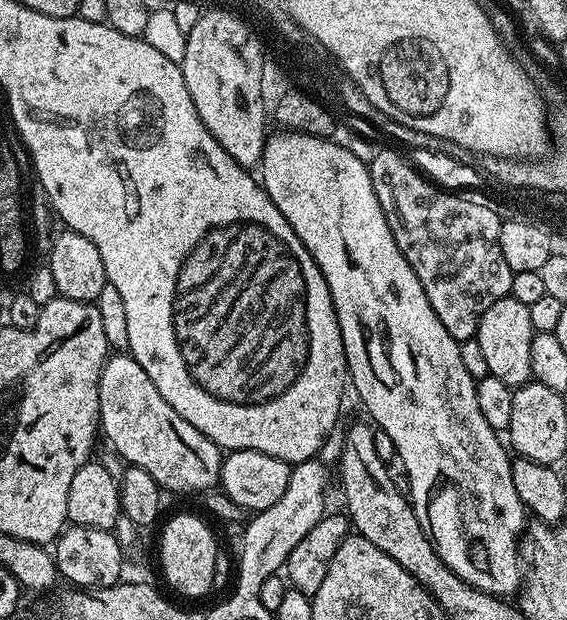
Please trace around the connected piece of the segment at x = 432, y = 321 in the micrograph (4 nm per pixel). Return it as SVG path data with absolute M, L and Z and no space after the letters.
M276 130L265 139L258 172L274 206L282 210L282 218L290 222L294 234L310 250L326 278L342 334L351 387L356 387L365 410L372 415L371 423L390 434L398 464L408 475L406 495L436 553L451 572L478 590L501 598L511 597L511 592L519 593L522 552L516 549L516 543L521 543L526 528L526 509L518 498L518 490L514 490L509 449L490 422L482 418L476 380L464 365L461 345L438 322L438 314L434 314L418 274L414 274L410 262L398 250L394 234L390 234L378 194L374 194L368 165L330 138Z

